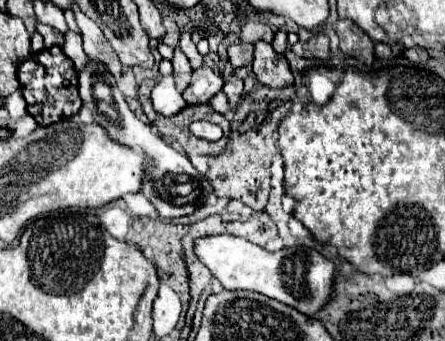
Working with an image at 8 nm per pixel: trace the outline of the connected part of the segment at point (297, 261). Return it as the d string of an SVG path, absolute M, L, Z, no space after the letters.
M218 234L196 240L194 252L226 290L260 292L282 304L294 306L306 316L316 316L326 302L330 302L334 292L336 266L314 248L284 248L278 252L268 252L246 238Z

